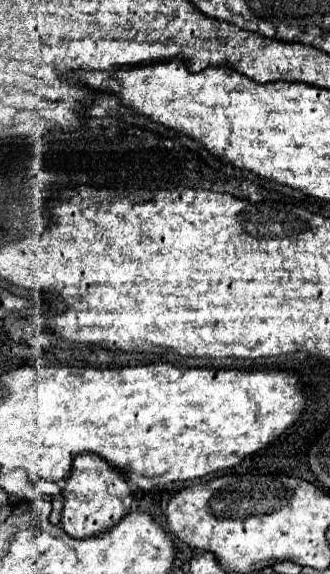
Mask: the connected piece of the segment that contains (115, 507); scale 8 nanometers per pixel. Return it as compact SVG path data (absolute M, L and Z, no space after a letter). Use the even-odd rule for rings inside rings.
M87 452L75 458L63 496L65 506L61 524L71 538L93 538L97 534L111 530L125 514L129 514L133 502L129 484L123 482L123 476L115 474L115 470L111 470L107 462L101 462L99 456Z

